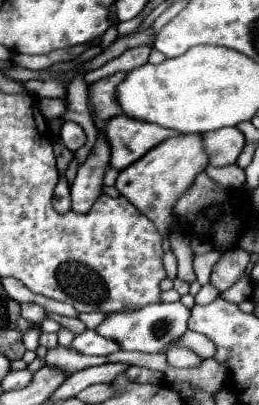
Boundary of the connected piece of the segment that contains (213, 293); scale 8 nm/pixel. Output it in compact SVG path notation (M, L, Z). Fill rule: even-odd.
M205 284L205 286L199 290L199 294L195 296L195 304L209 304L209 302L213 302L217 296L219 296L217 290L213 290L211 284Z

